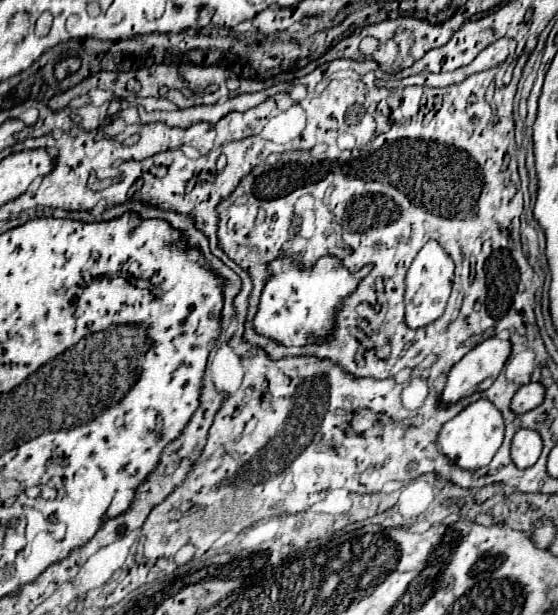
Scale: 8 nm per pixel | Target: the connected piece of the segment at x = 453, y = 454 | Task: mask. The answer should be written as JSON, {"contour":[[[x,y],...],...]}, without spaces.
{"contour":[[[483,398],[469,404],[453,420],[445,422],[439,436],[437,436],[437,444],[439,444],[441,452],[443,452],[443,456],[451,464],[457,464],[465,472],[473,472],[477,468],[487,466],[493,460],[495,452],[499,450],[501,442],[503,442],[503,418],[501,418],[501,412],[489,400],[483,400]]]}

